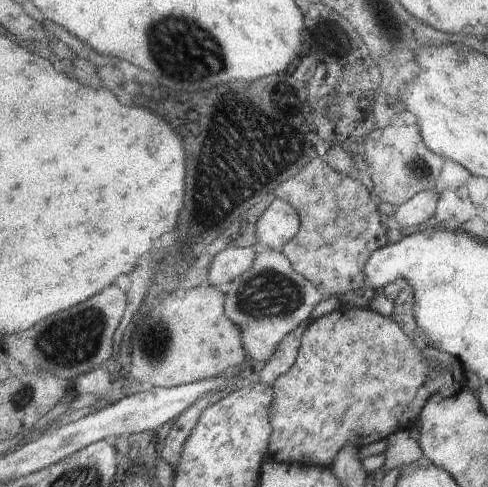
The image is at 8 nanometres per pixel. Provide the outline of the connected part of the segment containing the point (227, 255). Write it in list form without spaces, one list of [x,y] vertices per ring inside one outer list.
[[[229,247],[216,254],[209,264],[209,284],[218,287],[233,282],[241,274],[253,268],[258,248]]]

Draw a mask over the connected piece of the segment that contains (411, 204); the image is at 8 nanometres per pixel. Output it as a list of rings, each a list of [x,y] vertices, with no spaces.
[[[431,188],[431,190],[423,190],[415,195],[407,204],[398,206],[396,212],[392,216],[394,221],[400,228],[407,228],[407,226],[417,226],[423,224],[431,217],[437,214],[437,205],[441,200],[441,193]]]

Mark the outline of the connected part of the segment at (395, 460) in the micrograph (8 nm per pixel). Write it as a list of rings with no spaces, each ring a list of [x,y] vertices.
[[[400,427],[395,434],[387,438],[389,448],[385,450],[385,462],[379,469],[391,470],[402,464],[409,464],[422,456],[418,441],[408,436],[408,429]]]

